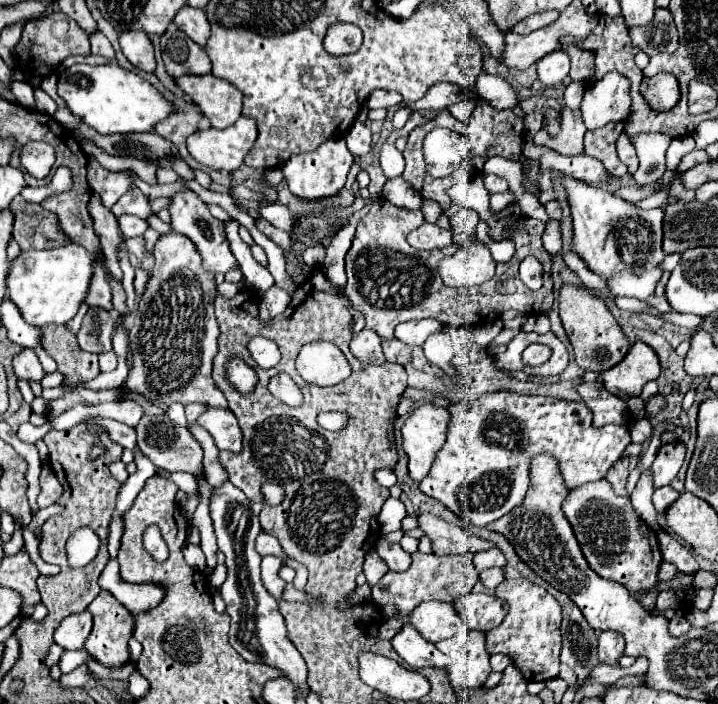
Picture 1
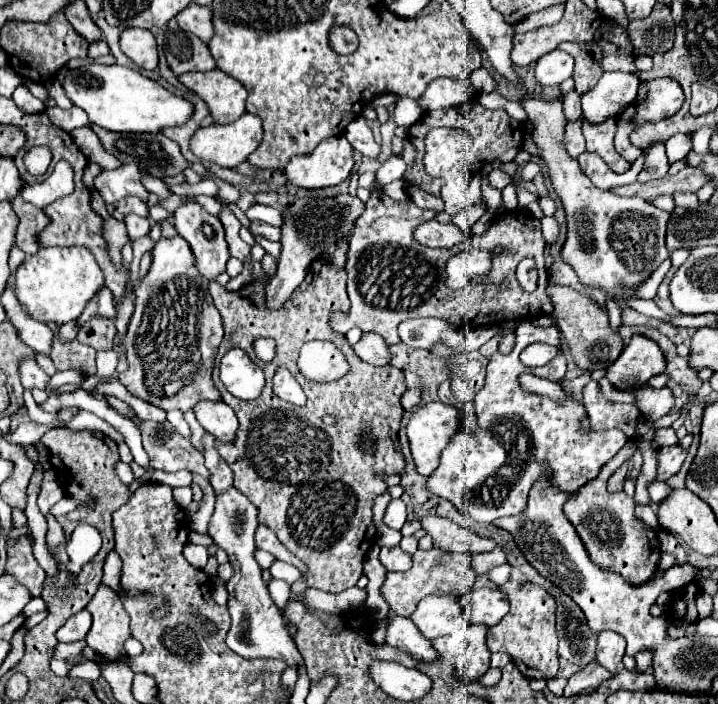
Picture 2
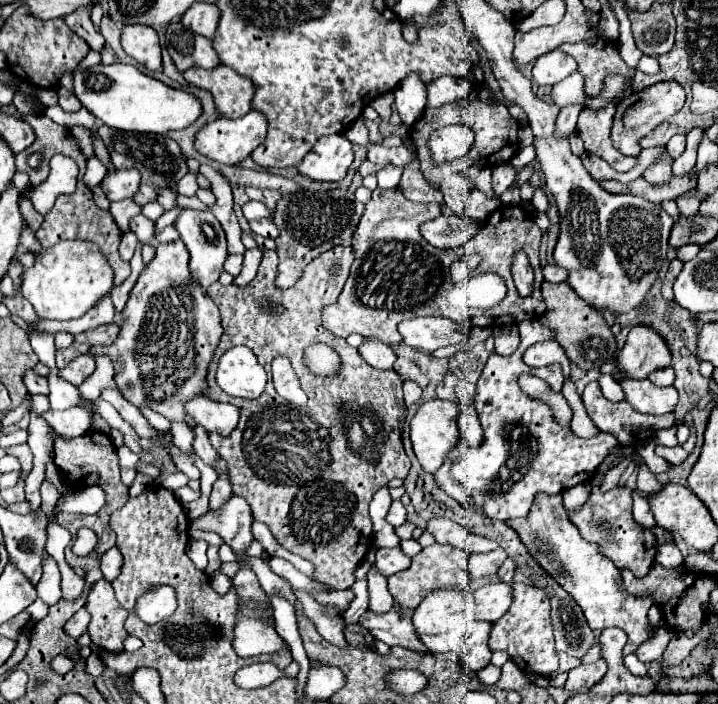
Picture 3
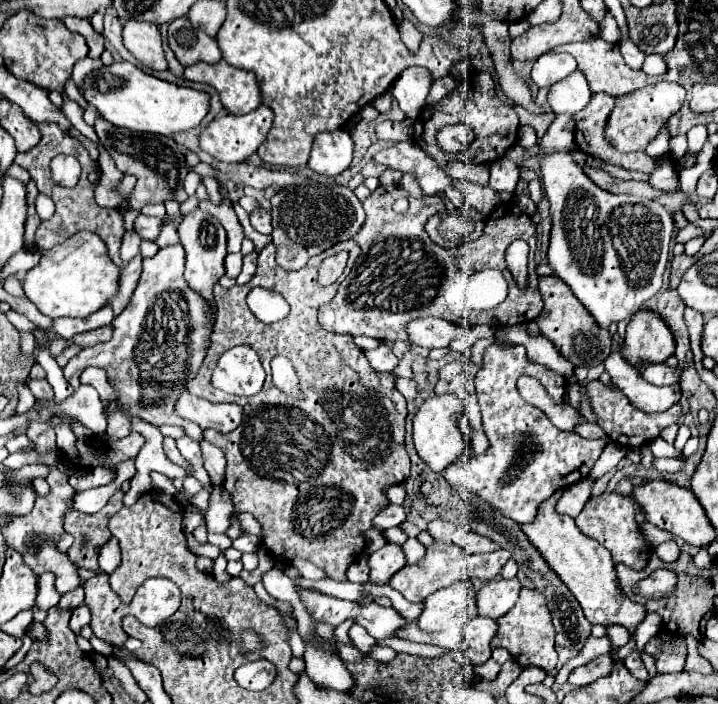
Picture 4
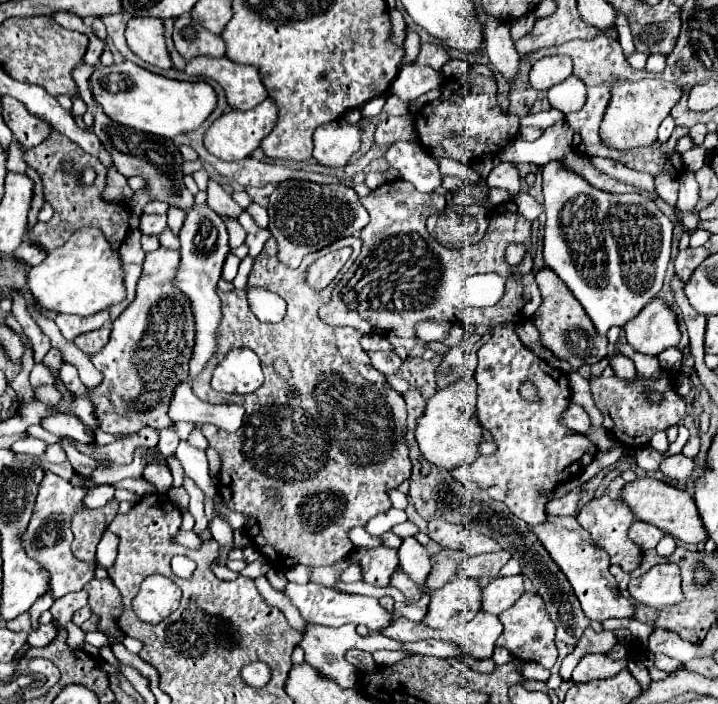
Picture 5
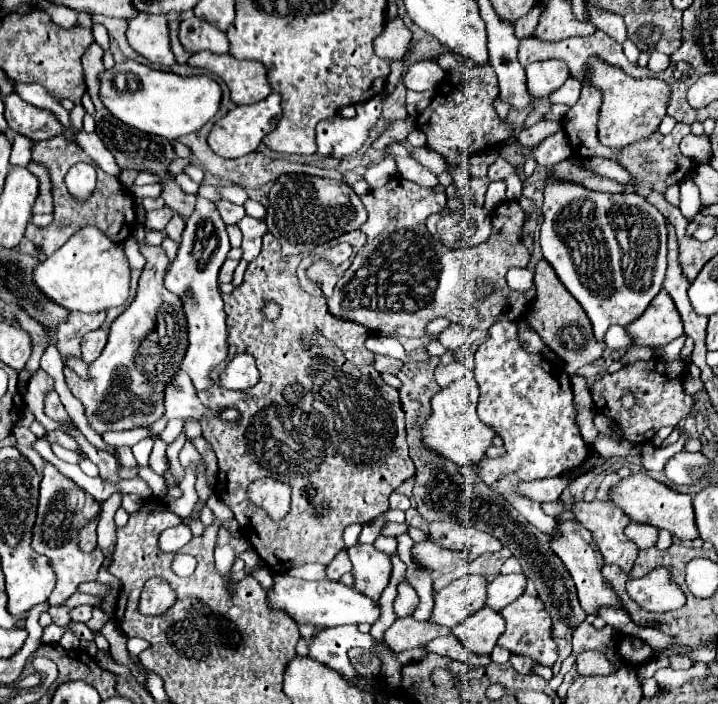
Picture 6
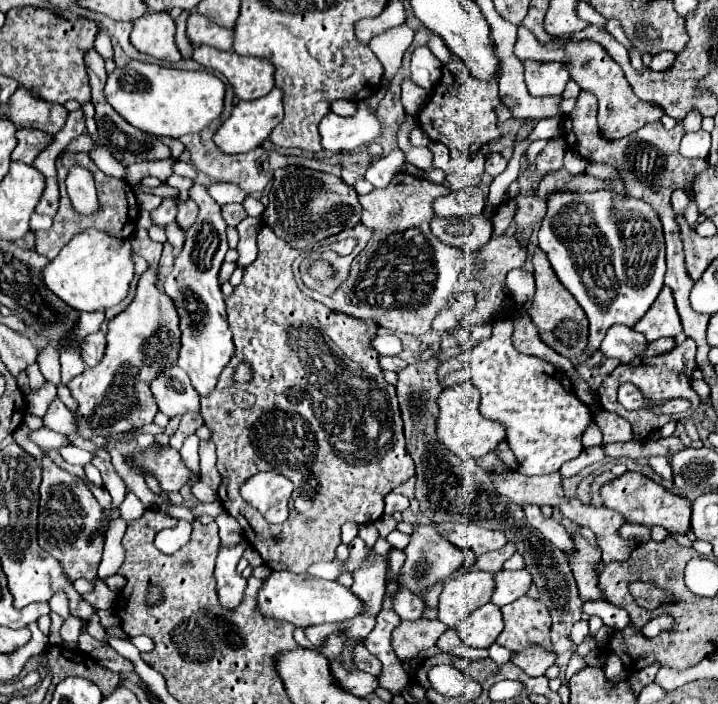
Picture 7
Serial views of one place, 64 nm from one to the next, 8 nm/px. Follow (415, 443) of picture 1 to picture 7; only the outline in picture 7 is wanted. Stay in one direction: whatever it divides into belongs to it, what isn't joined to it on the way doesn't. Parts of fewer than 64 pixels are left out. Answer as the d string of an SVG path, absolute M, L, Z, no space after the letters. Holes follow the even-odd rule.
M458 382L454 386L448 386L438 396L440 414L436 420L436 440L440 440L440 444L444 444L444 448L448 448L458 458L466 456L480 458L492 452L498 446L498 442L506 438L504 426L482 418L478 412L478 404L480 404L480 392L470 382Z

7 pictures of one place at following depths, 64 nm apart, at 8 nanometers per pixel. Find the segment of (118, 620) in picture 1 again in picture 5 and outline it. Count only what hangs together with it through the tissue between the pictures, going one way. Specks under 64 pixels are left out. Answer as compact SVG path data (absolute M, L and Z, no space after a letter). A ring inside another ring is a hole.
M110 578L104 580L90 580L84 590L88 592L88 606L90 610L100 618L98 620L98 632L114 638L124 638L122 630L118 628L118 618L122 616L124 604L122 596Z

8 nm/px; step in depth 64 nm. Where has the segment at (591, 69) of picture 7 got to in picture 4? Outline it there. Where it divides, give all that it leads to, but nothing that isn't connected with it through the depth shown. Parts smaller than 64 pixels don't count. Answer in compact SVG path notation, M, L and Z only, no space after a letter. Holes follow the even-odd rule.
M656 82L626 96L618 96L606 124L606 140L620 152L644 150L656 138L656 132L664 126L664 122L682 108L682 104L684 88L676 82Z

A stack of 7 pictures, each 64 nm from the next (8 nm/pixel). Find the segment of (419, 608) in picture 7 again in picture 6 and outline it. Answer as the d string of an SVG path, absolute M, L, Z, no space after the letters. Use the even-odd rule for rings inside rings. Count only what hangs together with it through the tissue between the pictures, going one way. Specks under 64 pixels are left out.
M402 580L398 584L398 596L394 600L396 614L398 616L410 616L416 606L418 606L418 594L416 594L416 590L406 580Z

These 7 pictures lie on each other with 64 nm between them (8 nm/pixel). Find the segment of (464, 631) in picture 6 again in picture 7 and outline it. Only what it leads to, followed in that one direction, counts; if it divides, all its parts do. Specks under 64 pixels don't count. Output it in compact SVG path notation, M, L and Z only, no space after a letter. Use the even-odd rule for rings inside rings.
M492 602L480 606L456 626L460 640L470 648L490 648L502 630L502 612Z

